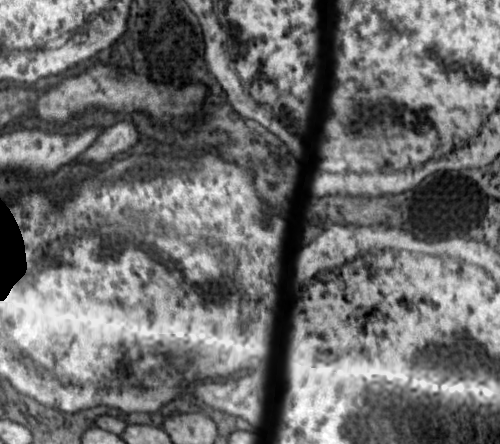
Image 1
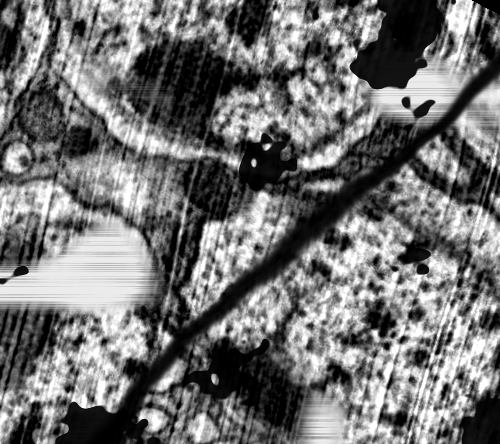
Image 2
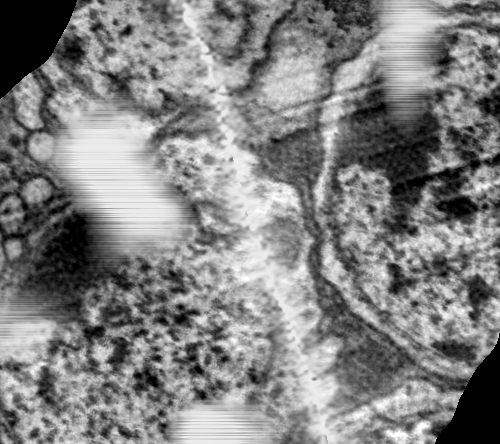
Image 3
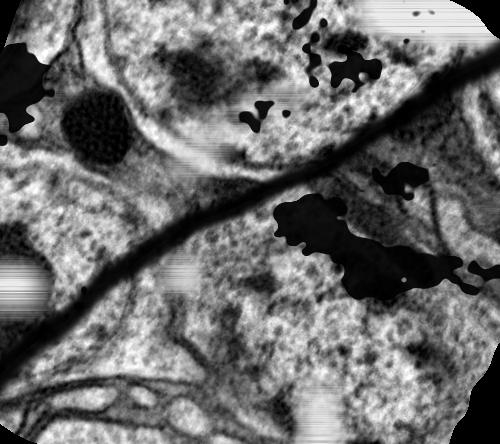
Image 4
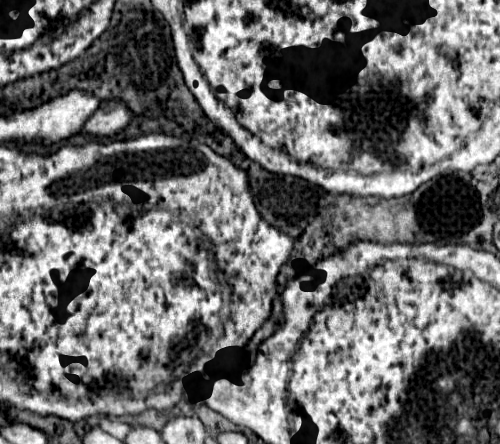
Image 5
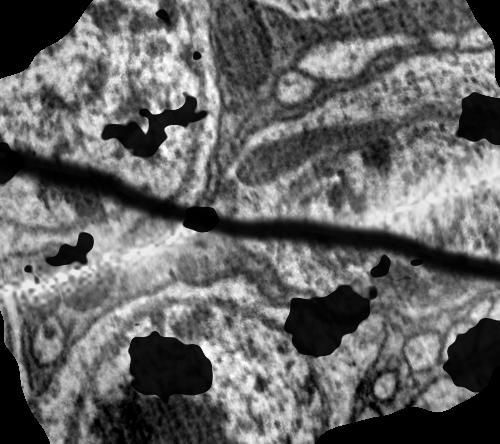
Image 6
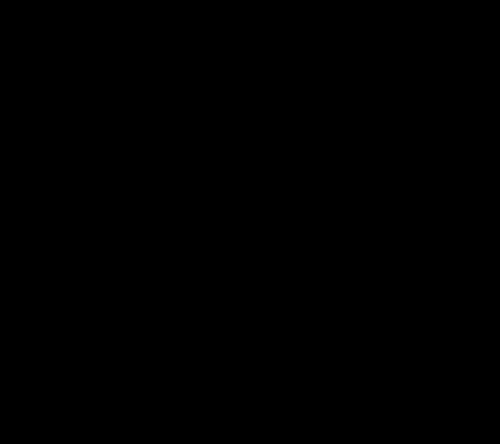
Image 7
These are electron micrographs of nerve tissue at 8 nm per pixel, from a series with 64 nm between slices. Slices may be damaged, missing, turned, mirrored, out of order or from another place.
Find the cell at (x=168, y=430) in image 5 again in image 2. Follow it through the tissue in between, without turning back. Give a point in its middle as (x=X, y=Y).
(x=202, y=429)

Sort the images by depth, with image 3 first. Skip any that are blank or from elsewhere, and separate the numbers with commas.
3, 2, 6, 5, 4, 1

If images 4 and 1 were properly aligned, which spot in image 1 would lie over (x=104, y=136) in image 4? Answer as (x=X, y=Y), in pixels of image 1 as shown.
(x=436, y=210)

